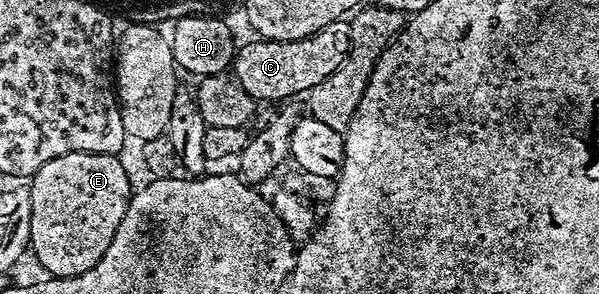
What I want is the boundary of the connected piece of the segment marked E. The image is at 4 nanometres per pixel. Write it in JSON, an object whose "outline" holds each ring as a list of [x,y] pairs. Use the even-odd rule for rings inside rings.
{"outline":[[[66,153],[57,159],[49,159],[35,176],[30,178],[31,202],[31,244],[30,252],[35,252],[44,274],[51,277],[79,277],[89,271],[105,255],[109,243],[113,243],[115,228],[127,210],[131,201],[133,184],[120,158],[113,153]]]}

